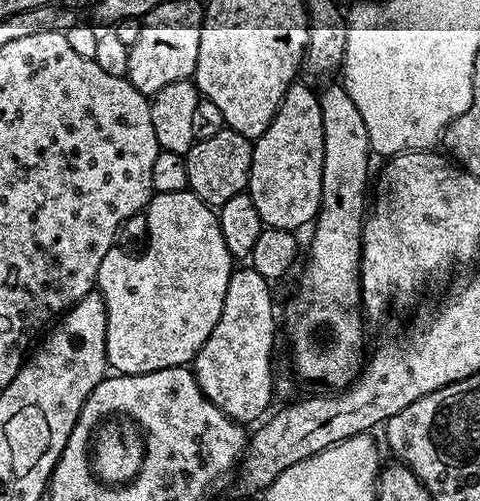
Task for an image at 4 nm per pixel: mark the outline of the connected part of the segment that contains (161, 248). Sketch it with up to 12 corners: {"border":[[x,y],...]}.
{"border":[[191,190],[98,266],[113,373],[195,361],[234,257]]}

